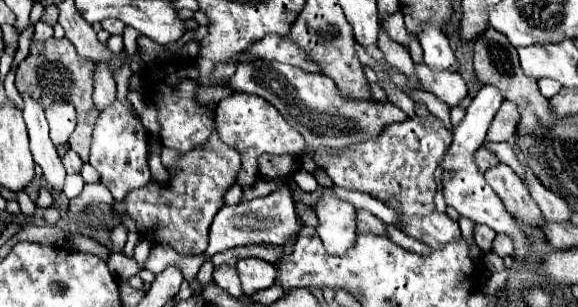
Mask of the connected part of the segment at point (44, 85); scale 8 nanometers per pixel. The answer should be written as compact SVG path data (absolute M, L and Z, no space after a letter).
M50 37L44 43L32 43L30 55L20 63L16 71L16 87L22 95L32 95L32 99L36 99L44 107L48 107L54 99L70 101L76 107L78 125L70 137L70 149L76 151L84 163L88 161L90 137L98 119L98 111L92 103L92 71L94 67L76 53L74 45L68 39L54 39L54 37Z

